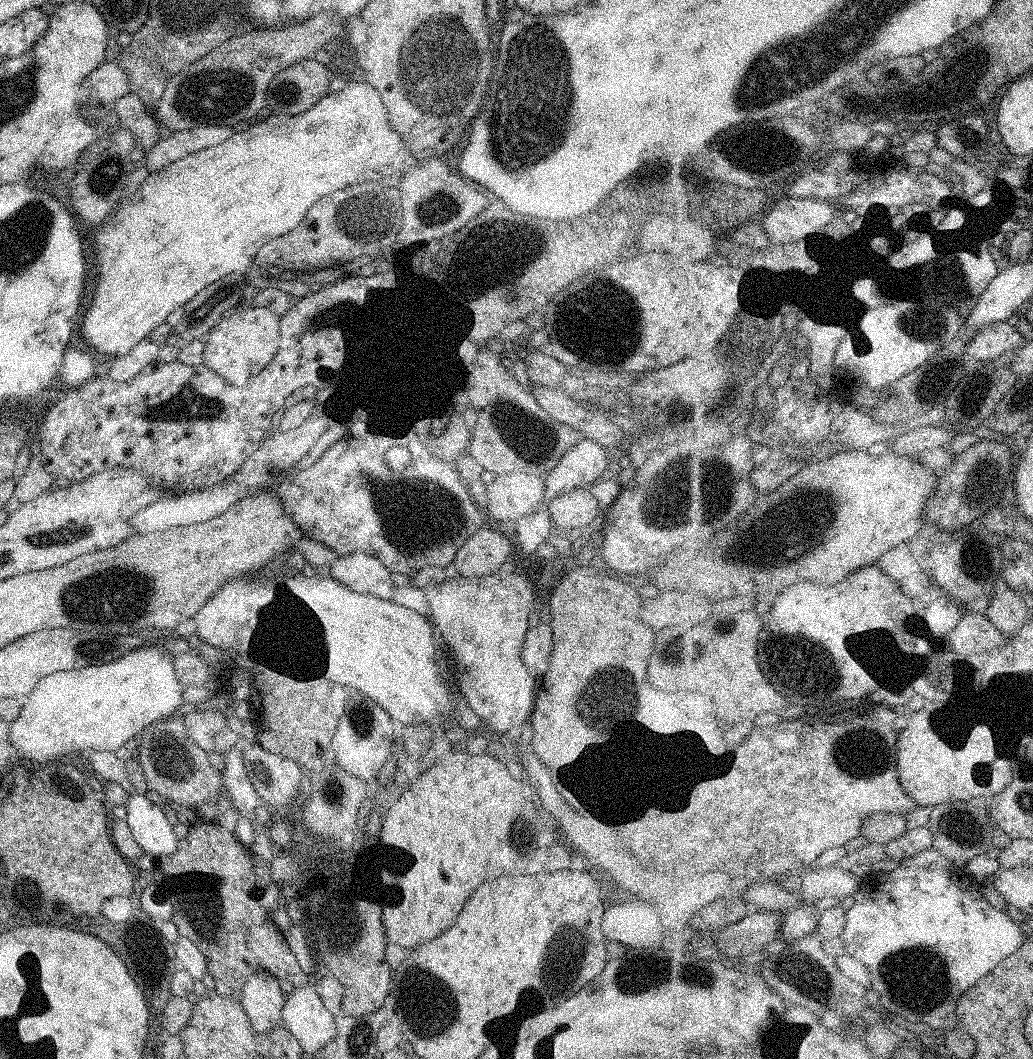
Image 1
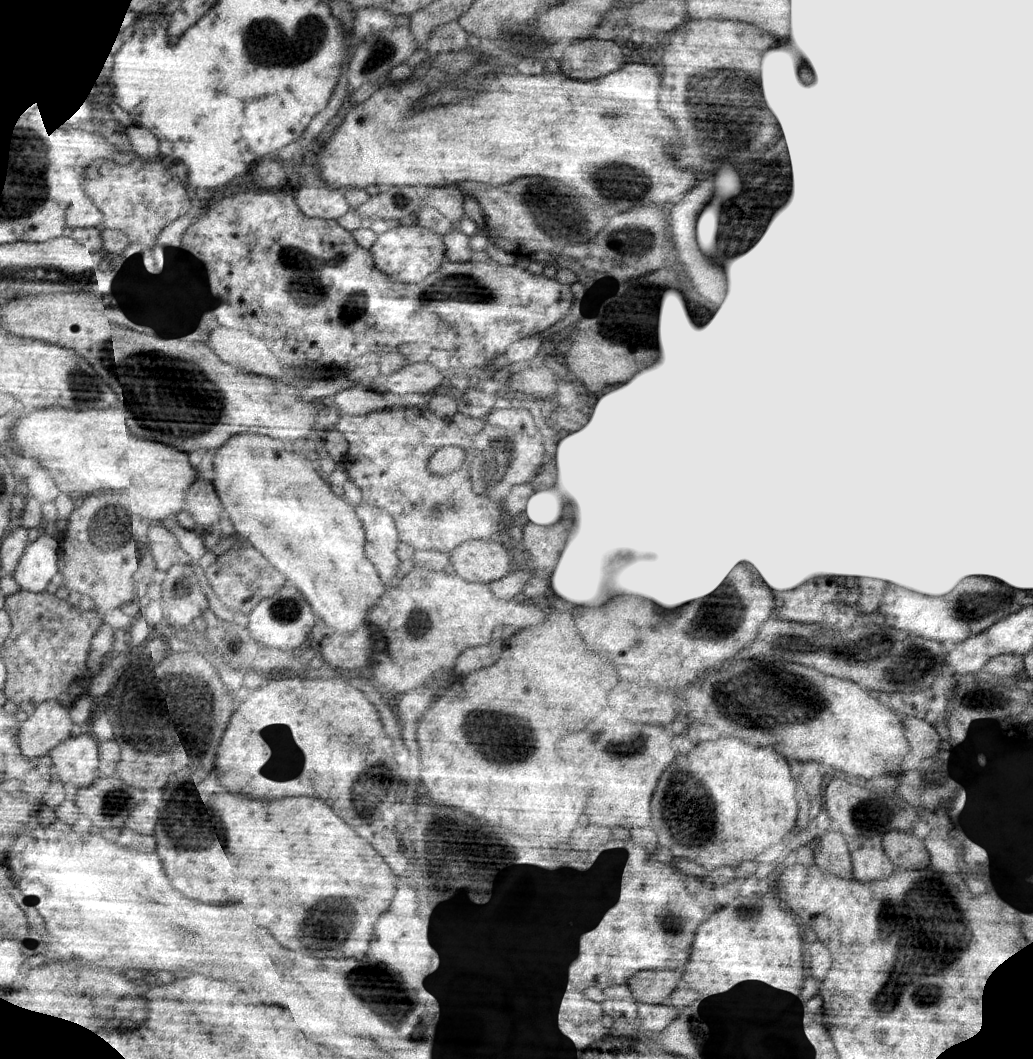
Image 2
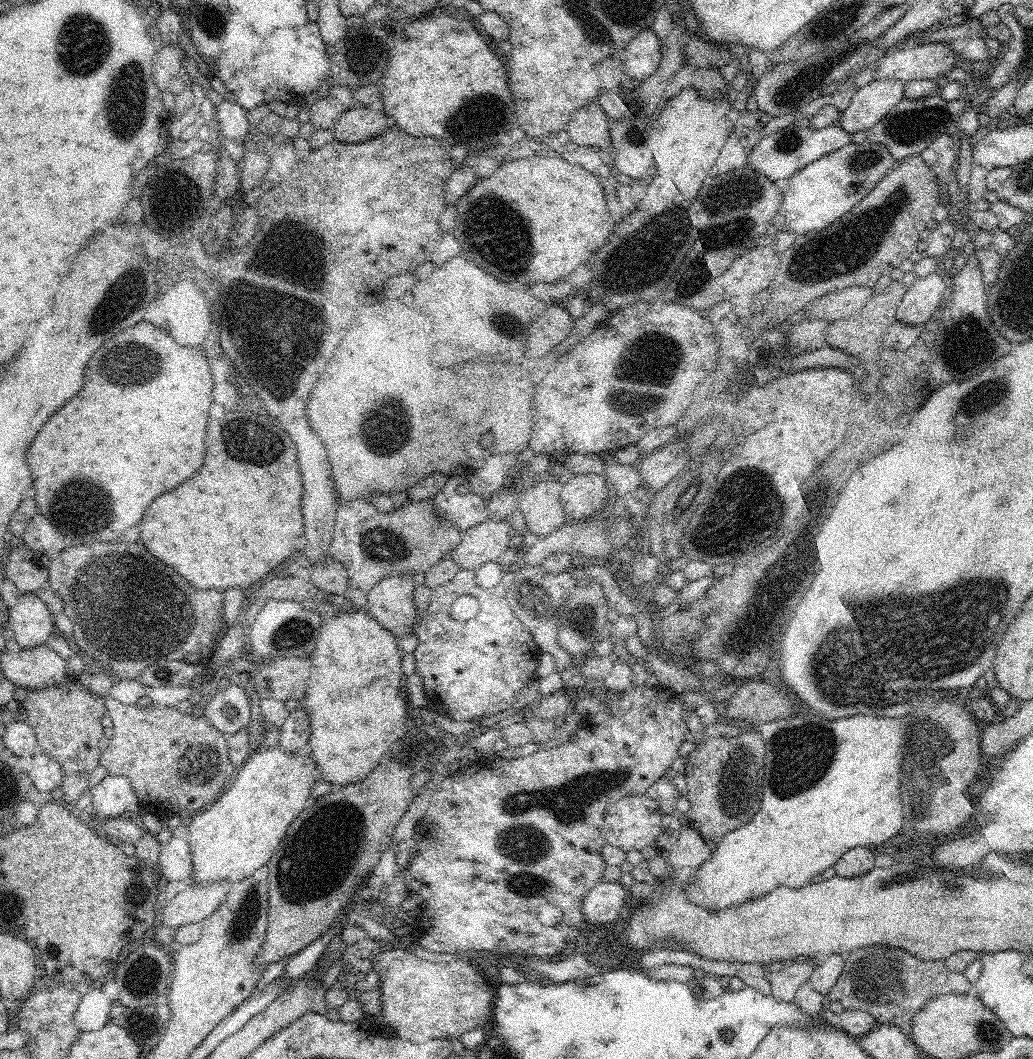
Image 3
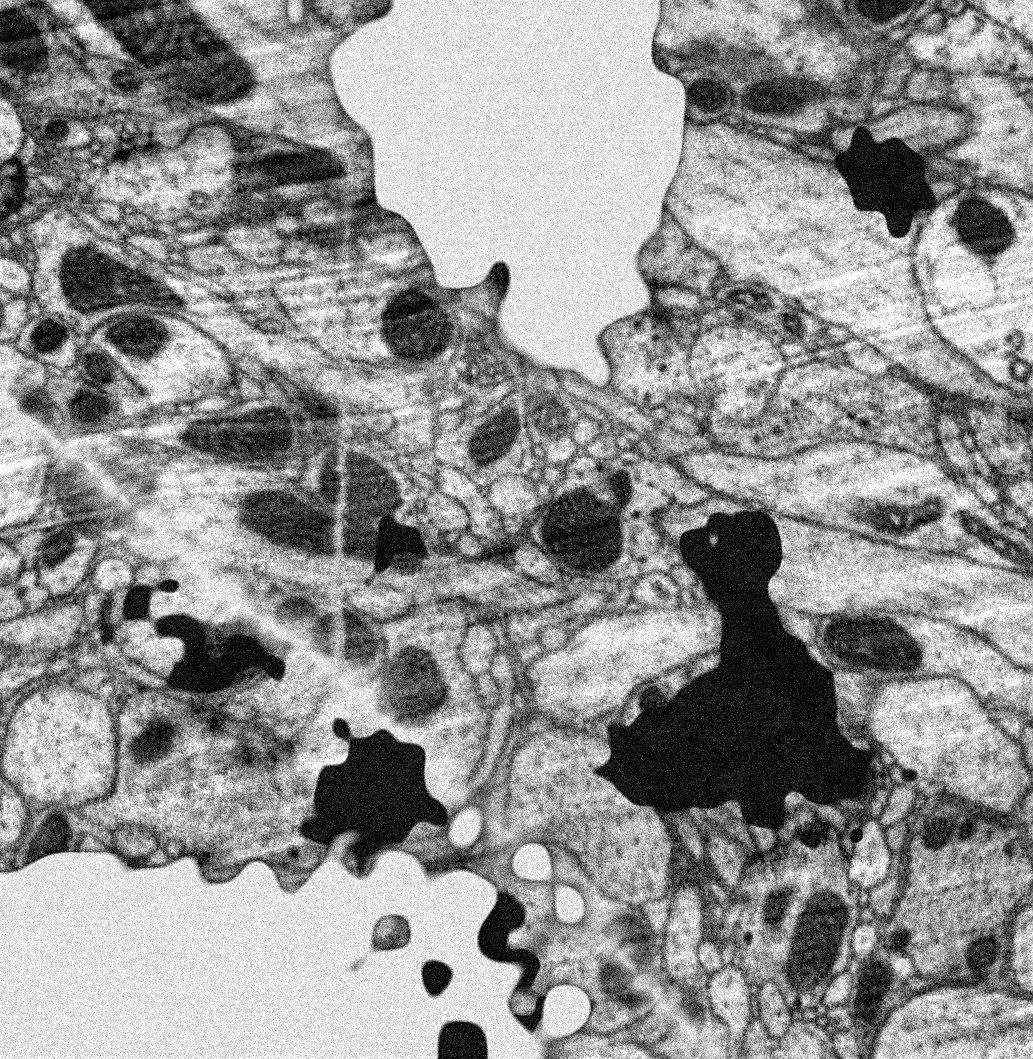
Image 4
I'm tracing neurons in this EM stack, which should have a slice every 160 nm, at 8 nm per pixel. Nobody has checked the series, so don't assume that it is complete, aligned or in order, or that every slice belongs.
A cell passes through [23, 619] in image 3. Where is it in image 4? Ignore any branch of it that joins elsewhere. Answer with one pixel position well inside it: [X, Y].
[730, 994]

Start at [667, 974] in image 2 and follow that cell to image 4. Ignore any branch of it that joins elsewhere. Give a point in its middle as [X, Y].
[133, 843]

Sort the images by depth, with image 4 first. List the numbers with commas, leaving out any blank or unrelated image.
4, 1, 2, 3

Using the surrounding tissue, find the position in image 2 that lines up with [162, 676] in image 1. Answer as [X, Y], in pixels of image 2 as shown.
[152, 485]

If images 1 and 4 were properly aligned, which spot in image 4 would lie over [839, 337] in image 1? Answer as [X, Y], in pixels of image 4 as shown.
[201, 340]

